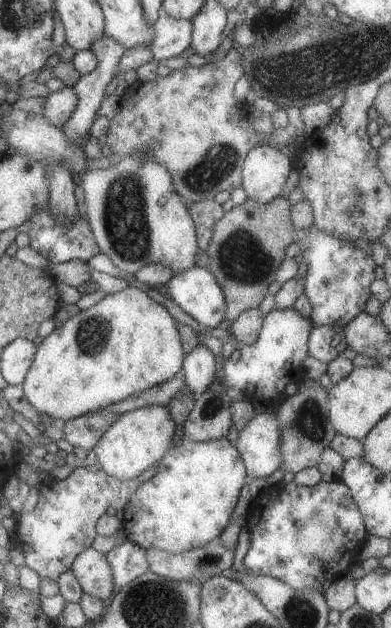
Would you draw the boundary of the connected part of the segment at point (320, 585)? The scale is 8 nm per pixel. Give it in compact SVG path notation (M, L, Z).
M333 479L331 482L321 480L313 486L297 485L295 481L291 481L288 485L283 485L282 489L277 487L277 494L273 495L273 499L251 511L245 526L252 536L251 547L242 559L248 574L272 576L294 589L313 589L319 593L325 593L336 578L345 574L347 561L349 565L353 563L359 547L365 543L369 534L349 487L340 479Z

